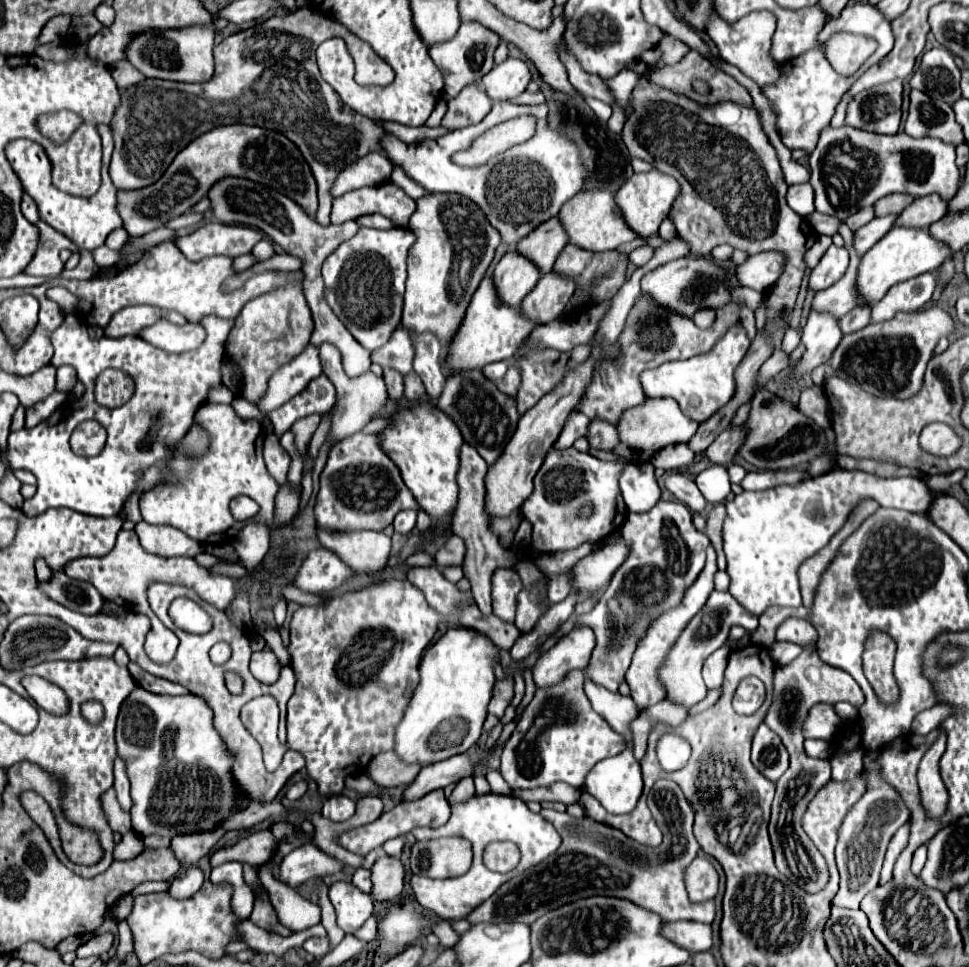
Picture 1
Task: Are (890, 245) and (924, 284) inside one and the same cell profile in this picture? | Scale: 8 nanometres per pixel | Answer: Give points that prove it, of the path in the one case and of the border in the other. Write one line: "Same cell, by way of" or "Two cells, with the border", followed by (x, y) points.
Two cells, with the border (871, 308), (876, 303), (879, 303), (894, 285), (918, 277), (918, 275), (933, 272)

